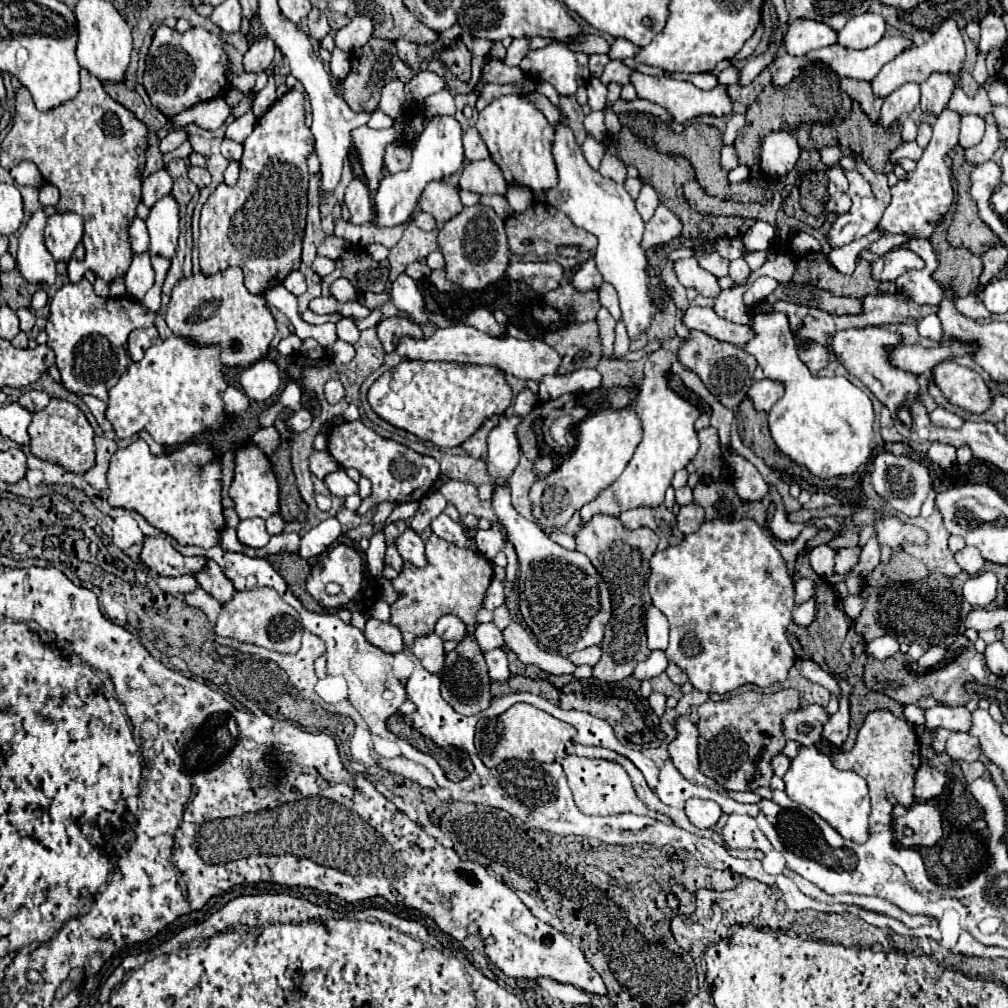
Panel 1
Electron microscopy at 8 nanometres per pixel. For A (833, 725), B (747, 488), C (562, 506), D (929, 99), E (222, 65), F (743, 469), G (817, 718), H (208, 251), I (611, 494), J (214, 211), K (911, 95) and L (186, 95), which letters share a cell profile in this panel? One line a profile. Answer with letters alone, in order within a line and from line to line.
A
B F
C
D
E L
G
H J
I
K

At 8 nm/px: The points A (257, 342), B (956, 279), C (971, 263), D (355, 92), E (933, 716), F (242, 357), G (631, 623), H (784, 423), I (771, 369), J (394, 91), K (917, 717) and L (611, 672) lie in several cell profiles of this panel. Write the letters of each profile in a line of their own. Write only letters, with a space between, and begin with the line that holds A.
A F
B C
D
E
G L
H I
J
K

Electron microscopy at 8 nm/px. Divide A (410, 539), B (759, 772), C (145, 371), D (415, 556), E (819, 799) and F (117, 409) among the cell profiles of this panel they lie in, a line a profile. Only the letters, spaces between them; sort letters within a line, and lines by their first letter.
A D
B
C F
E

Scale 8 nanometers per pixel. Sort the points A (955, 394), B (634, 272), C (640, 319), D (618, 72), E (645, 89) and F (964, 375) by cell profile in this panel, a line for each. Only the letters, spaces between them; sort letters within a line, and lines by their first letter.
A F
B C
D
E

